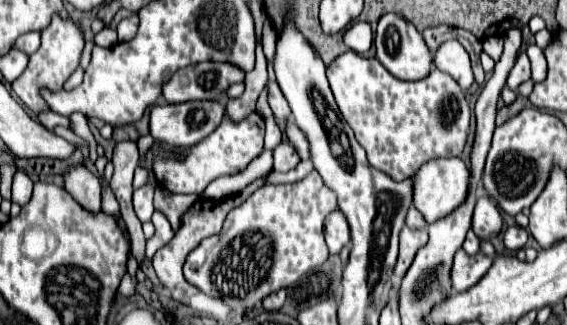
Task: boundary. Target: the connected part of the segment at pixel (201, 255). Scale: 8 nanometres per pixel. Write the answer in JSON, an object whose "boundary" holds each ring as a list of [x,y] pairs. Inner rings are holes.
{"boundary":[[[311,171],[305,179],[289,185],[263,185],[239,207],[231,209],[221,233],[213,239],[205,251],[205,241],[189,253],[185,263],[185,277],[197,285],[203,293],[223,299],[231,309],[245,309],[259,303],[273,291],[297,283],[301,275],[317,269],[327,259],[327,245],[323,239],[323,219],[337,207],[337,195],[323,183],[317,171]]]}

